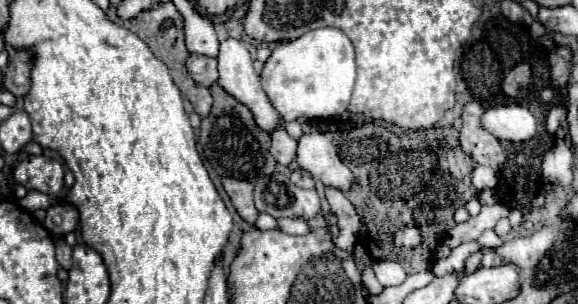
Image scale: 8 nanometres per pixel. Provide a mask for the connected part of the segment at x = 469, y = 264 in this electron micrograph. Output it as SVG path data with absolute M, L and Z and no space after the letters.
M479 249L479 251L475 251L473 255L469 255L469 257L465 259L463 275L465 275L465 273L473 273L473 271L477 271L477 269L481 267L481 259L483 259L483 253L481 253L481 249Z

